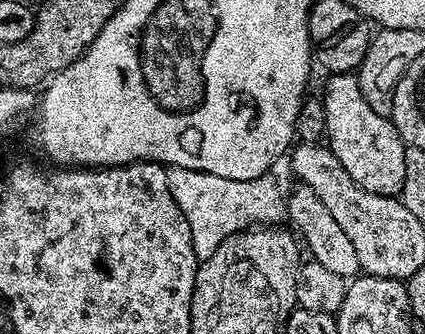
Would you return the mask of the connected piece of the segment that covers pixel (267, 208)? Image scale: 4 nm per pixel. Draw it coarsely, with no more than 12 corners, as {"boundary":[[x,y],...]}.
{"boundary":[[169,167],[198,260],[229,235],[280,224],[283,187],[269,173],[235,181]]}

